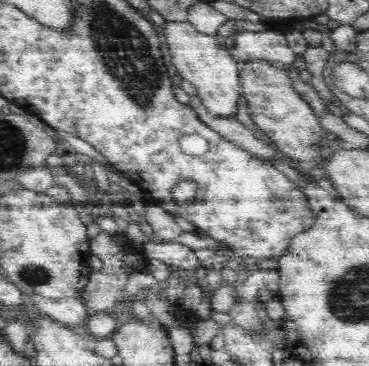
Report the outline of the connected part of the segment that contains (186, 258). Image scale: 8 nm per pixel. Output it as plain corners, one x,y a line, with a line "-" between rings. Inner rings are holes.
149,241
144,243
142,248
145,251
145,257
158,259
164,263
179,267
181,270
196,267
203,268
204,266
198,260
194,249
176,241
160,242
159,244

